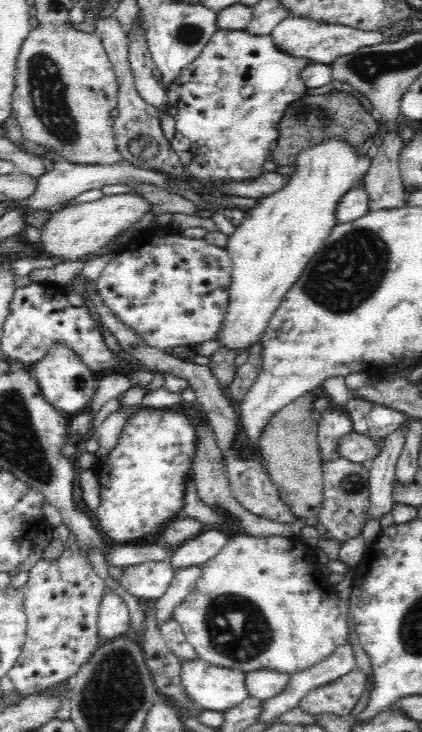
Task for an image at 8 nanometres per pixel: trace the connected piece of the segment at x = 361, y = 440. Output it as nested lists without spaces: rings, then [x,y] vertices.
[[[350,432],[337,446],[337,454],[354,464],[363,464],[366,460],[376,459],[381,453],[383,439],[374,439],[358,432]]]

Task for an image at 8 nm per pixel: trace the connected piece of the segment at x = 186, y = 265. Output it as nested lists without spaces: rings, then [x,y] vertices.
[[[169,232],[168,236],[158,236],[152,248],[124,248],[122,254],[117,254],[104,268],[100,278],[96,282],[98,295],[102,296],[105,305],[126,325],[135,330],[148,346],[170,351],[174,346],[189,346],[194,348],[197,344],[202,344],[206,340],[214,340],[218,334],[218,326],[222,322],[222,316],[226,314],[228,306],[229,287],[231,282],[232,261],[225,248],[210,244],[205,238],[186,238],[176,232]]]

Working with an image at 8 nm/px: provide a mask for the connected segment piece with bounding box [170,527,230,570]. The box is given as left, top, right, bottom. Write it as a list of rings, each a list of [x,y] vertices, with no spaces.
[[[207,527],[198,536],[179,545],[170,561],[176,570],[190,564],[204,564],[218,554],[229,540],[230,537],[222,529]]]

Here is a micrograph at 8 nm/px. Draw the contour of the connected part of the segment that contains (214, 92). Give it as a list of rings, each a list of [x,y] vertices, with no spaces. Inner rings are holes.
[[[217,28],[200,54],[168,82],[166,103],[176,108],[174,126],[190,142],[192,160],[187,171],[201,186],[200,195],[229,197],[224,195],[226,186],[254,182],[264,174],[264,162],[280,138],[277,128],[286,109],[308,95],[301,72],[312,63],[280,50],[271,34]],[[246,84],[254,88],[248,99],[240,94]]]

